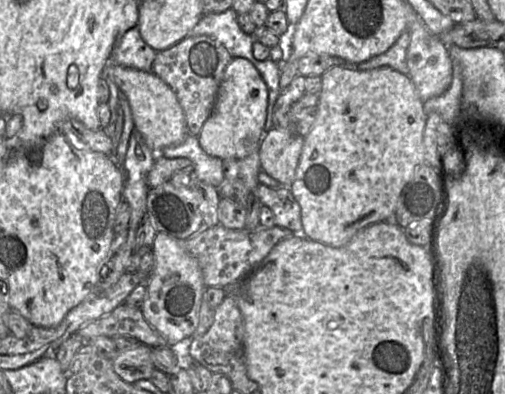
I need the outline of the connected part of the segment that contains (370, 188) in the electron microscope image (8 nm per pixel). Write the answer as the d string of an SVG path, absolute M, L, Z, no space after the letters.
M333 66L321 76L321 81L322 89L318 94L317 118L311 131L304 137L303 149L296 169L295 179L291 185L291 191L301 208L303 226L301 234L313 241L318 241L332 247L342 247L364 227L393 219L403 189L413 178L417 168L426 163L423 136L427 114L424 111L424 102L418 95L410 77L389 66L363 71L345 66Z

